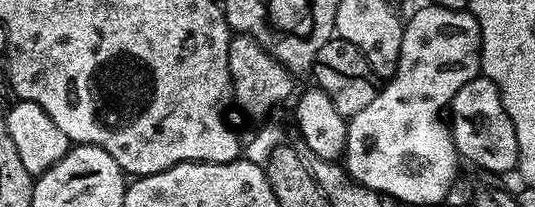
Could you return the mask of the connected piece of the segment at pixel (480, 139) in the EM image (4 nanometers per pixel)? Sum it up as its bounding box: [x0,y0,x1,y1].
[447,77,518,175]

